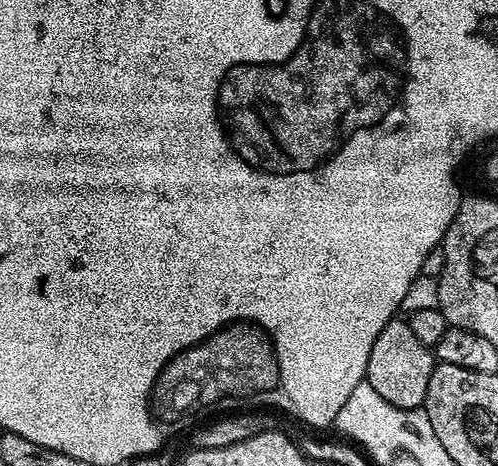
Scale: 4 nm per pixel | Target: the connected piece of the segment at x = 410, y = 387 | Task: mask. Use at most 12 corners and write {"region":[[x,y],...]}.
{"region":[[408,320],[379,331],[365,380],[387,403],[424,406],[435,353]]}

